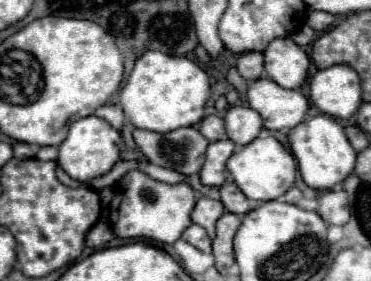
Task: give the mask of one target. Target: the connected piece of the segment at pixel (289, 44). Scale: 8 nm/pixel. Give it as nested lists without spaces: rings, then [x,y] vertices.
[[[275,39],[263,51],[267,75],[285,89],[299,89],[307,79],[309,57],[307,53],[291,39]]]

